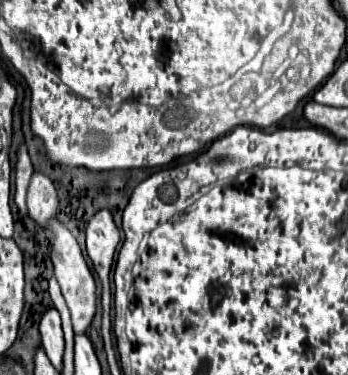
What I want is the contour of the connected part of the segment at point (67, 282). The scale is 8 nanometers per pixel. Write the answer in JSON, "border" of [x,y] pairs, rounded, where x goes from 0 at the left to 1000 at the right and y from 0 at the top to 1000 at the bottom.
{"border":[[[161,579],[144,584],[132,595],[144,632],[144,696],[155,707],[155,739],[167,744],[172,765],[178,765],[178,787],[190,797],[190,813],[201,824],[207,840],[207,867],[218,888],[247,888],[270,835],[276,835],[276,755],[270,739],[236,685],[236,669],[218,648],[218,637],[207,632],[207,621],[190,611],[190,600],[178,600],[178,589],[167,589]]]}

